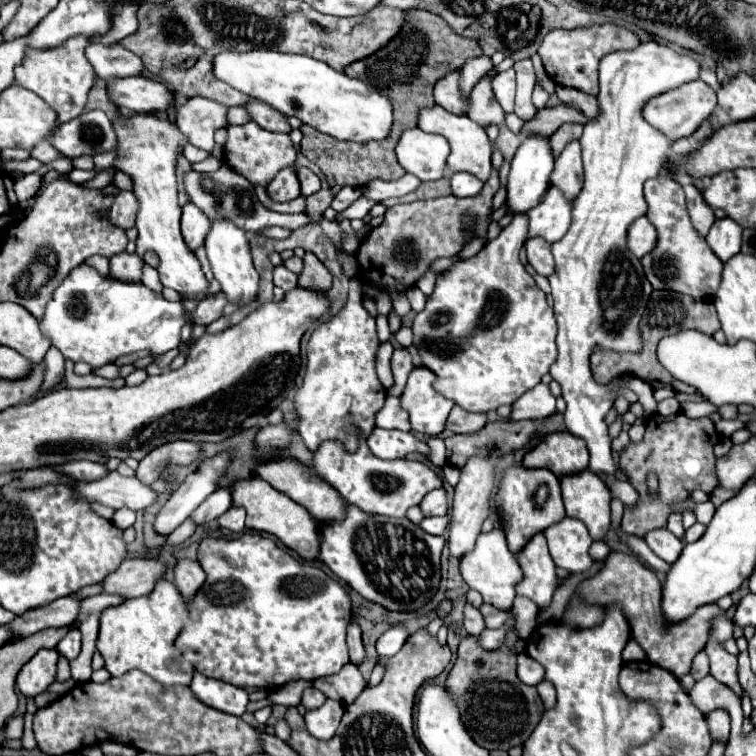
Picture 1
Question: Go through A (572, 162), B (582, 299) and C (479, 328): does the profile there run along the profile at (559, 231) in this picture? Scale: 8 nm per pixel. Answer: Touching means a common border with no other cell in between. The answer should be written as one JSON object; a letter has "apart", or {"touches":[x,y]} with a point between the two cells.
{"A":{"touches":[561,193]},"B":{"touches":[569,225]},"C":{"touches":[527,225]}}

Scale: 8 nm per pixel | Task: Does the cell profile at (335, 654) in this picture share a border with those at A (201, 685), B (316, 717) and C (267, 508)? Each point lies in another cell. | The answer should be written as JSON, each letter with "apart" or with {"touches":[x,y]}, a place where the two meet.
{"A":{"touches":[221,680]},"B":"apart","C":{"touches":[270,536]}}

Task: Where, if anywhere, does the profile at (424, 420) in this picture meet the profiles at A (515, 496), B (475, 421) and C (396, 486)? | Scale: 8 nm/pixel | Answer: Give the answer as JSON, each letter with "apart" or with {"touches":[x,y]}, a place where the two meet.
{"A":"apart","B":{"touches":[447,418]},"C":"apart"}

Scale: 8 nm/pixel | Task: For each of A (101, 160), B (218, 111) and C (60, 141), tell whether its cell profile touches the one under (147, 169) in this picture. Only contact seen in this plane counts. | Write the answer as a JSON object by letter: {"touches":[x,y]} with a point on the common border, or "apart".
{"A":{"touches":[115,155]},"B":{"touches":[181,132]},"C":{"touches":[114,131]}}

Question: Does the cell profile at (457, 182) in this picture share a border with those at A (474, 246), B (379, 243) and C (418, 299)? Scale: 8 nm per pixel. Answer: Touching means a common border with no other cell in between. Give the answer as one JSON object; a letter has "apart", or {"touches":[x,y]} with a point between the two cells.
{"A":"apart","B":{"touches":[469,196]},"C":"apart"}

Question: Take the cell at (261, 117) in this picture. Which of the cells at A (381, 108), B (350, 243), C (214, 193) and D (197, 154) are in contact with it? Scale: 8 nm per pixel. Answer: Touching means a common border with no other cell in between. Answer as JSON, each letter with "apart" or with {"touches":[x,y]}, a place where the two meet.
{"A":{"touches":[271,106]},"B":"apart","C":"apart","D":"apart"}

